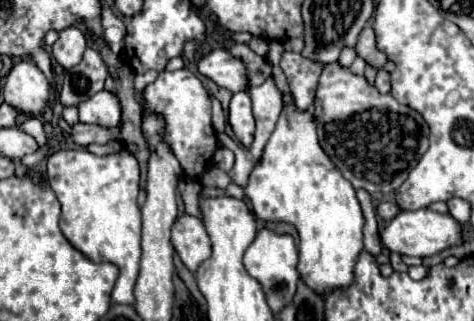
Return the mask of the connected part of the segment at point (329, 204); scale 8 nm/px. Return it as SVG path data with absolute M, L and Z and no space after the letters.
M295 104L283 108L275 132L271 134L263 158L255 164L247 188L229 184L227 188L203 186L199 198L203 196L233 196L249 198L253 214L267 222L287 222L299 234L299 276L323 292L323 296L333 290L347 288L353 284L353 268L363 250L363 212L355 196L355 188L341 176L341 172L327 158L317 140L317 120L313 112L299 112Z

